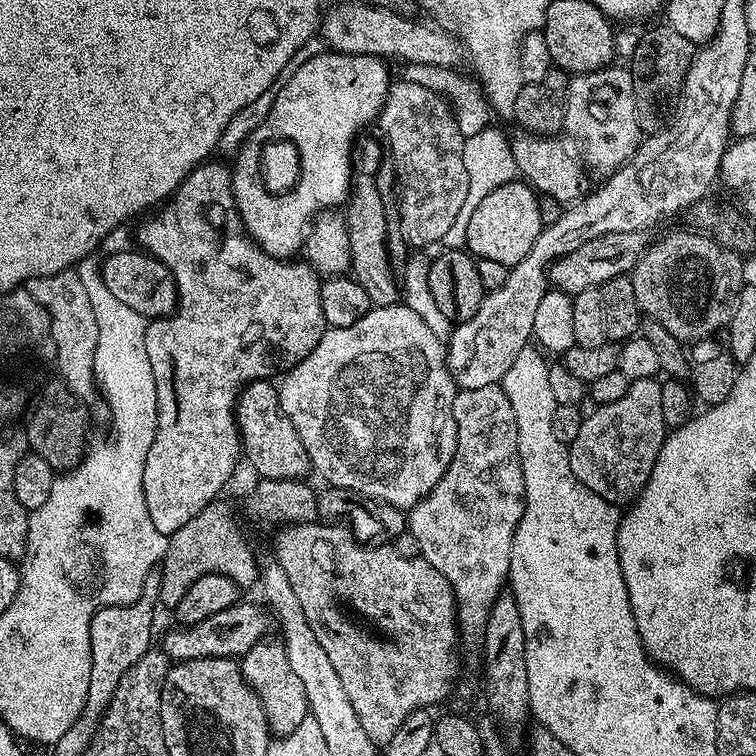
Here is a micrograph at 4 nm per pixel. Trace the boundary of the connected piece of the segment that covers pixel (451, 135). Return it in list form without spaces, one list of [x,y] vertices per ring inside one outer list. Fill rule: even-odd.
[[[397,80],[389,87],[378,128],[384,131],[382,140],[392,151],[392,164],[400,179],[400,228],[414,249],[424,250],[427,244],[443,241],[461,209],[467,186],[466,165],[462,163],[465,137],[445,97],[418,86],[418,82]]]

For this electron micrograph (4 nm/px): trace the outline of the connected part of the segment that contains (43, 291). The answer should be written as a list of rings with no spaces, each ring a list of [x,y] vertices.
[[[74,271],[59,272],[49,276],[33,276],[28,281],[27,290],[50,314],[52,346],[56,356],[56,368],[59,377],[66,381],[74,395],[85,402],[97,399],[98,385],[94,374],[94,354],[98,350],[98,322],[94,319],[94,310],[90,307],[90,294],[82,286],[82,278]]]

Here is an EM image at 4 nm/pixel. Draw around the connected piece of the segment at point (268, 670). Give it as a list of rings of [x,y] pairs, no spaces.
[[[272,638],[259,640],[246,654],[239,657],[238,663],[244,681],[258,694],[262,702],[262,710],[266,714],[268,731],[273,737],[279,738],[290,734],[298,725],[310,715],[308,711],[308,699],[306,698],[306,686],[294,674],[290,666],[290,658],[286,658],[286,650],[283,643],[272,641]]]

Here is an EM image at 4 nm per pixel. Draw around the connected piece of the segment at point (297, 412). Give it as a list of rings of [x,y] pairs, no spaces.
[[[404,302],[380,307],[373,306],[365,316],[358,318],[358,322],[354,322],[354,326],[325,327],[318,346],[314,346],[314,350],[310,350],[310,354],[305,360],[287,369],[283,373],[284,381],[279,381],[278,384],[280,405],[286,418],[290,418],[290,422],[294,422],[294,430],[298,430],[298,438],[302,438],[302,446],[306,446],[306,454],[312,463],[312,472],[315,475],[320,475],[325,480],[323,482],[325,485],[333,488],[349,488],[359,496],[369,496],[371,500],[380,504],[389,504],[405,510],[412,509],[423,496],[430,494],[430,490],[434,490],[434,486],[438,486],[442,474],[446,474],[456,449],[454,398],[458,387],[448,369],[447,356],[445,341],[436,338],[433,331],[430,330],[430,326]]]

